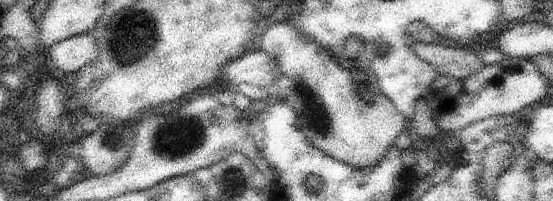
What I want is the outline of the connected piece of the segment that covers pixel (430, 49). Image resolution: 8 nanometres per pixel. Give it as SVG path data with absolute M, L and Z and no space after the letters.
M437 42L432 44L418 43L410 47L421 60L430 64L439 75L466 79L471 73L476 74L485 65L476 49L462 49L460 46L450 47Z

